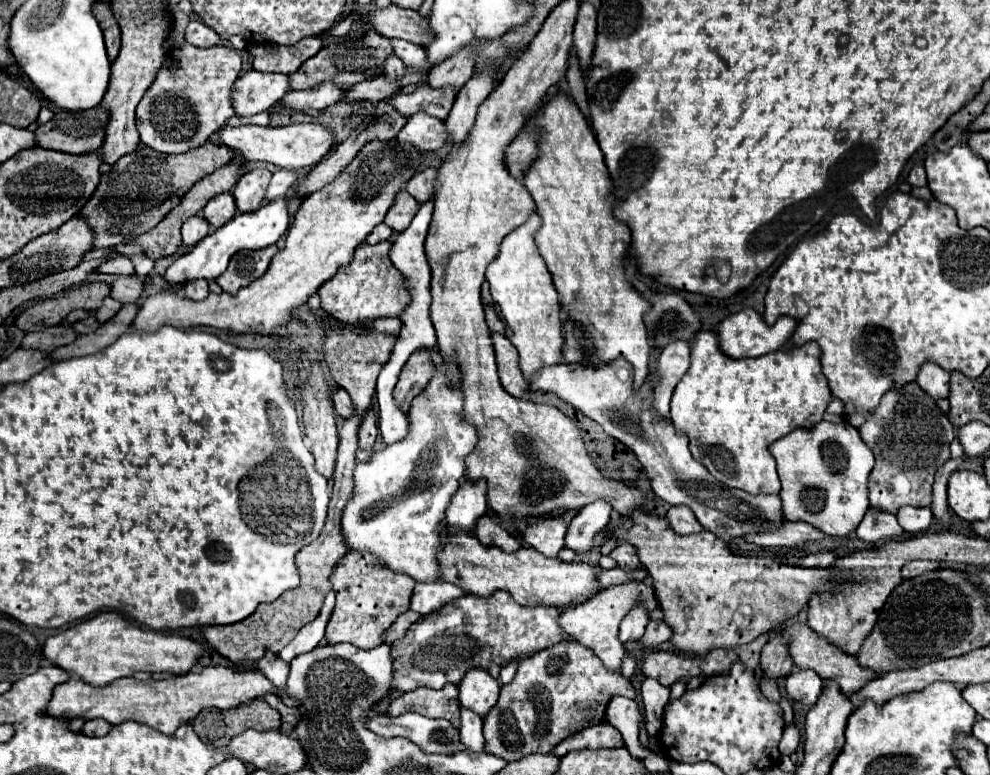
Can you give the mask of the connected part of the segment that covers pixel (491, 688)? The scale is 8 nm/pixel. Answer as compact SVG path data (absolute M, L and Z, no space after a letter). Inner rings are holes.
M473 668L465 674L459 684L461 706L485 716L499 698L499 680L495 680L487 670Z

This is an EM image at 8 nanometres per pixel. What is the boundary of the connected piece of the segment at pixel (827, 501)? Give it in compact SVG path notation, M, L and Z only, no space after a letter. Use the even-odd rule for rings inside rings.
M819 422L813 428L797 428L791 434L779 438L769 446L773 458L777 460L777 474L781 480L781 500L783 500L783 514L791 522L807 522L817 526L823 534L829 536L849 536L865 516L869 508L869 492L867 492L867 478L873 470L875 458L873 452L865 446L859 432L841 422Z

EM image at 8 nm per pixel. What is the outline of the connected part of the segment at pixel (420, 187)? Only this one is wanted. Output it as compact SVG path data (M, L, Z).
M425 168L421 172L417 172L409 182L407 182L407 192L419 202L427 202L433 198L435 194L435 178L437 178L437 170L435 168Z

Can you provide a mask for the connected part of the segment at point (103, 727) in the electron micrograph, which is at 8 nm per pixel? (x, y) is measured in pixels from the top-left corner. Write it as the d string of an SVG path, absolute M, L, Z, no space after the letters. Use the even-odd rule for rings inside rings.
M95 718L95 720L85 722L85 726L83 726L81 732L87 734L87 736L105 736L109 730L111 730L109 722L105 722L103 718Z

